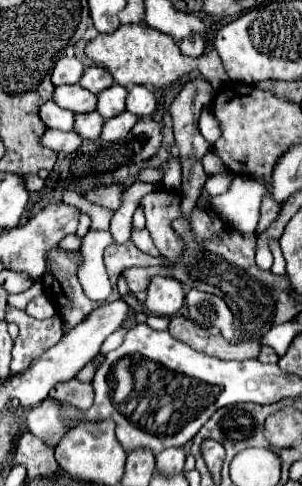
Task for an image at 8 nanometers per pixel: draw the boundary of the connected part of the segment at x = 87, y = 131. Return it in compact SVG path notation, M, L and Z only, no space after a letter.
M88 112L88 114L76 114L76 122L74 122L74 130L88 140L96 140L102 134L102 124L106 120L102 116L98 116L98 112Z

